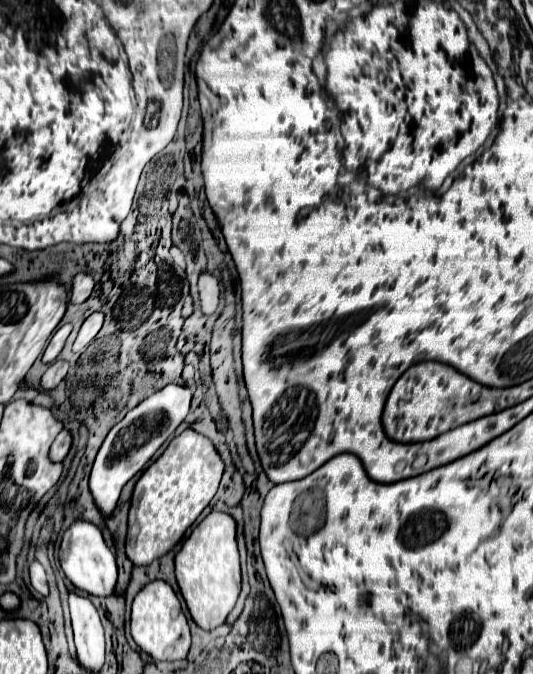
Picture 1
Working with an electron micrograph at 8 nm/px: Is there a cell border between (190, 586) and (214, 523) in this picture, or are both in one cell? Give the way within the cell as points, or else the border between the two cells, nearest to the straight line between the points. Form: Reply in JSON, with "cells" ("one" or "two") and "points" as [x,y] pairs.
{"cells":"one","points":[[205,555]]}

